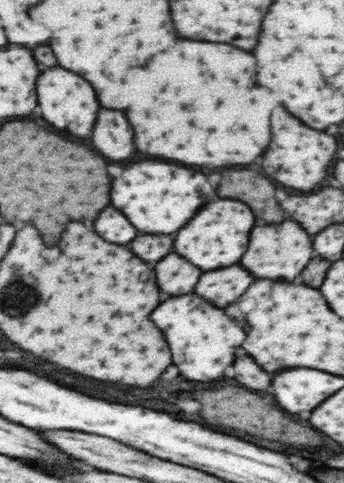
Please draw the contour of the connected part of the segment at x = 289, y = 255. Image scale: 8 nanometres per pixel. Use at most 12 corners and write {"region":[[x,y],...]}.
{"region":[[296,222],[254,226],[240,258],[254,278],[292,282],[310,260]]}

